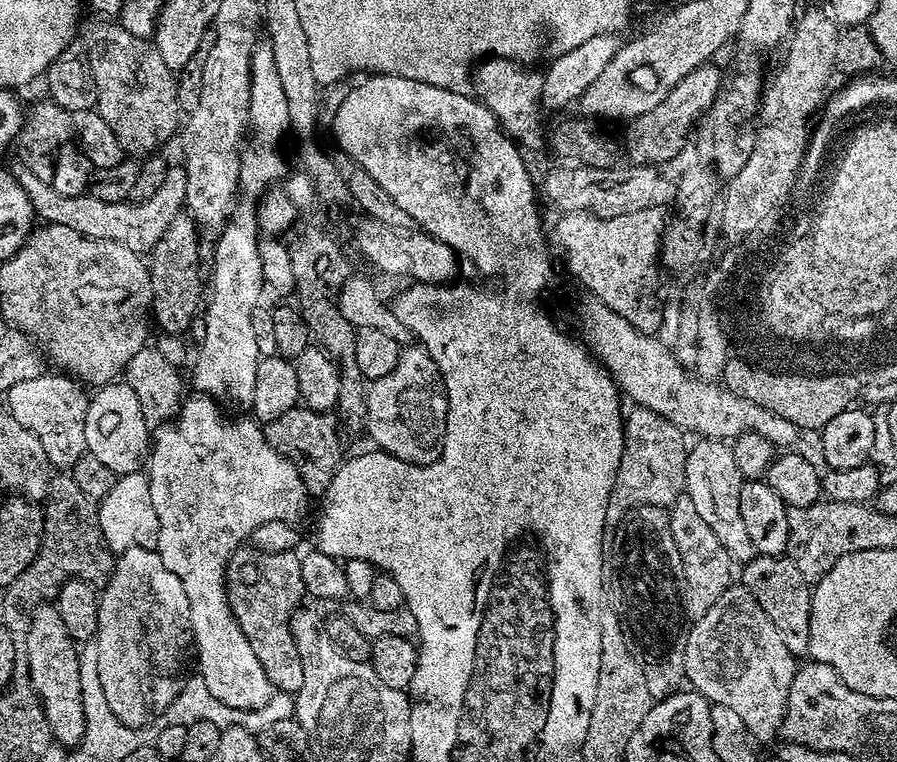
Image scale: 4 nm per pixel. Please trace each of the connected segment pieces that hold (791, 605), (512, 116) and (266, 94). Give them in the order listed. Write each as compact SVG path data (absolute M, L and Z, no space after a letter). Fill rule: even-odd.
M757 554L753 560L747 561L742 568L743 587L754 594L758 606L766 610L770 622L782 634L782 642L786 642L786 650L797 658L808 656L810 646L810 610L812 609L813 585L802 578L802 570L794 566L787 554L783 556L761 556Z
M485 59L475 69L474 92L476 88L475 95L480 103L485 104L496 115L496 119L500 121L500 127L521 149L543 149L546 144L546 124L540 121L543 75L539 71L531 72L528 68L531 67L514 60Z
M258 46L252 51L250 62L250 114L248 115L248 132L246 143L243 145L240 154L240 186L239 191L244 192L252 199L252 202L259 201L260 197L269 188L279 185L285 179L284 156L280 153L280 143L284 135L290 132L290 110L286 106L286 90L282 90L282 81L278 78L277 63L274 62L274 50L267 46Z

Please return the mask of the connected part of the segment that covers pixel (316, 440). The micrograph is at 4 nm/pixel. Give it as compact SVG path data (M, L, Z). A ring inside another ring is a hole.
M303 406L286 410L286 414L263 425L266 442L270 442L278 454L282 454L295 466L309 497L323 497L342 463L340 436L336 433L336 428L338 429L338 420L332 412L315 412Z

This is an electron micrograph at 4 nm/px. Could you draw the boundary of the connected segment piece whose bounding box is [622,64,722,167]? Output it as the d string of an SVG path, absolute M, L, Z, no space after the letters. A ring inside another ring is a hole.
M707 64L695 68L690 74L682 78L682 82L674 86L670 92L646 114L636 116L629 121L622 150L626 152L628 164L646 165L648 167L661 166L664 162L675 161L682 150L688 133L693 129L701 115L713 104L722 87L722 76L714 64Z

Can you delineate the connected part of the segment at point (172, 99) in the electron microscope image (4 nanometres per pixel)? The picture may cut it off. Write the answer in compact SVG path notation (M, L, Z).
M112 18L91 19L85 19L79 25L78 42L86 50L86 58L90 58L90 71L94 73L94 82L98 86L95 111L102 118L106 118L118 142L122 142L125 153L136 158L155 153L175 132L177 135L178 125L182 120L176 85L177 73L170 66L166 66L166 62L162 62L162 54L158 54L151 39L130 34L130 30L126 30Z

